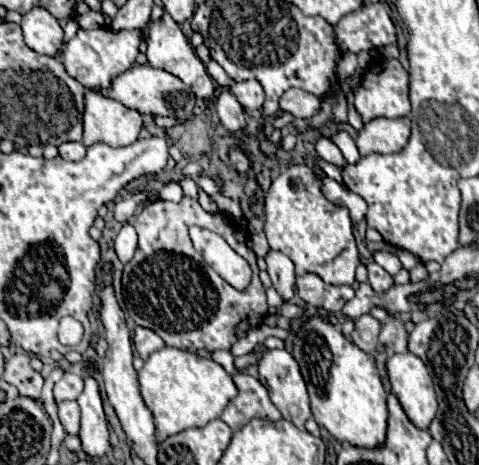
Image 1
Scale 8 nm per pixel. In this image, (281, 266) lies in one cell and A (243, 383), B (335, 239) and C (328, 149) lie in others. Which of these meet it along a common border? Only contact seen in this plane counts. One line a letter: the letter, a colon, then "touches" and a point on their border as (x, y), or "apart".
A: apart
B: touches (287, 256)
C: apart

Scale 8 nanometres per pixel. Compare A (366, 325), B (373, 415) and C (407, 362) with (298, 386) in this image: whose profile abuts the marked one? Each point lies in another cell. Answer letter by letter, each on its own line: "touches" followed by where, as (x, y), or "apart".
A: apart
B: touches (304, 382)
C: apart

